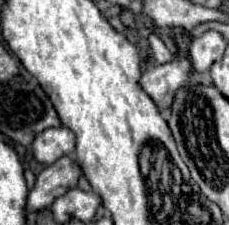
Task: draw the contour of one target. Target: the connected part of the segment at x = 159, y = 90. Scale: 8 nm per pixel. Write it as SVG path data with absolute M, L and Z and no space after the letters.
M176 58L170 64L156 64L140 76L142 90L154 100L158 110L166 110L176 92L186 84L186 74L190 72L190 62Z

